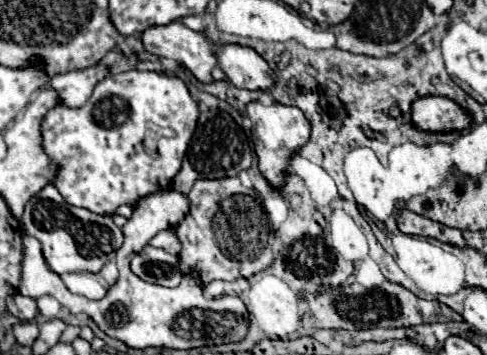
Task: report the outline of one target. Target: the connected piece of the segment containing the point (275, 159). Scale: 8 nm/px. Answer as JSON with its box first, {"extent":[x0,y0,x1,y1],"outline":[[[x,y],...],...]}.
{"extent":[245,100,311,188],"outline":[[[255,100],[245,106],[245,112],[253,122],[251,138],[253,138],[253,148],[259,160],[259,170],[263,172],[263,176],[271,186],[279,188],[283,182],[283,172],[287,170],[289,156],[309,140],[309,134],[311,134],[309,120],[303,116],[303,112],[297,106],[285,106],[279,102],[263,104]]]}

